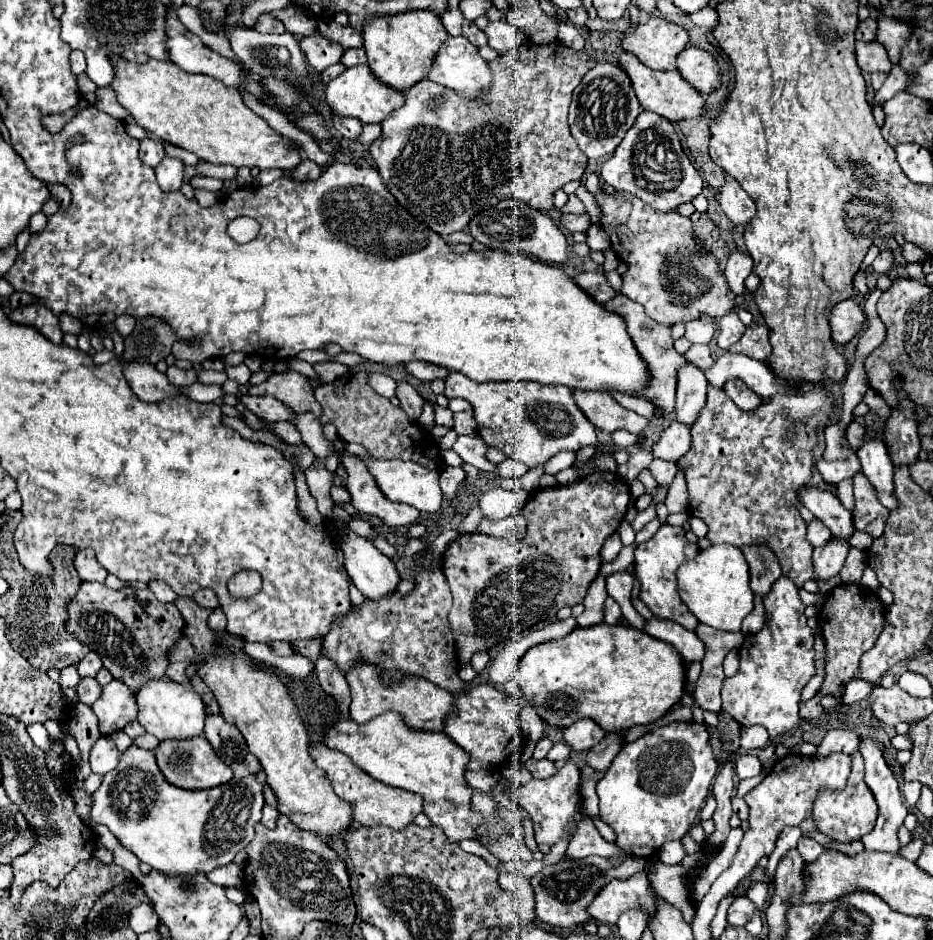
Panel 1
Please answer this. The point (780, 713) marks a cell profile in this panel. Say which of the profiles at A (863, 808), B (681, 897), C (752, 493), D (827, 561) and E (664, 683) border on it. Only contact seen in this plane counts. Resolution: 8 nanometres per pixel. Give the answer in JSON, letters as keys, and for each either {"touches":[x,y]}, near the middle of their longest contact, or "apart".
{"A":"apart","B":"apart","C":{"touches":[790,580]},"D":"apart","E":"apart"}

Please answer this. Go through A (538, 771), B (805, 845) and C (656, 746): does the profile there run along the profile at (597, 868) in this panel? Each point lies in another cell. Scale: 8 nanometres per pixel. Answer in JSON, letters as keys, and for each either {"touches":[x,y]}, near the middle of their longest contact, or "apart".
{"A":"apart","B":"apart","C":{"touches":[638,856]}}

